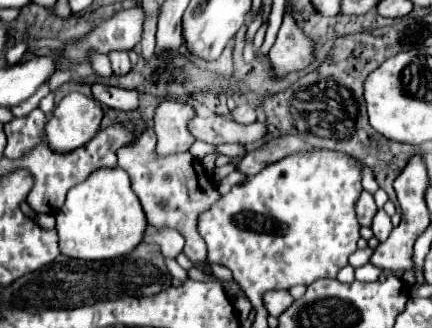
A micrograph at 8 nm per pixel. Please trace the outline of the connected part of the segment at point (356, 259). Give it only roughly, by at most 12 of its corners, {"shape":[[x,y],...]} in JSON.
{"shape":[[370,248],[356,250],[350,256],[350,266],[360,268],[372,256]]}

